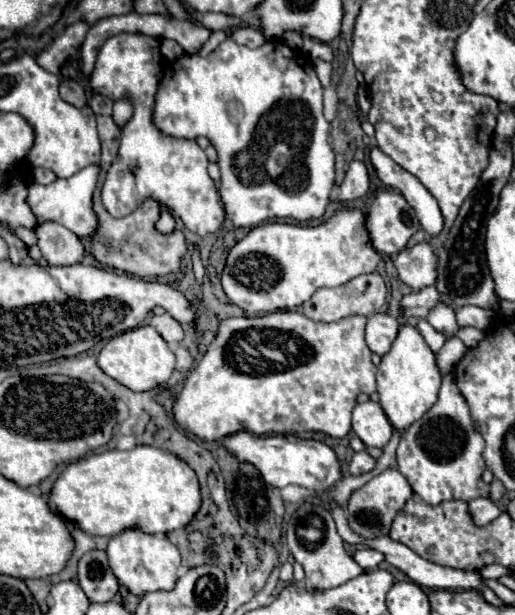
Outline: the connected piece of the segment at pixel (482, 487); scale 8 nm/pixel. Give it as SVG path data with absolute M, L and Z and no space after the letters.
M446 374L442 376L436 404L420 420L404 430L396 450L398 470L404 474L412 490L430 506L438 506L440 502L454 498L464 502L480 496L488 498L490 484L482 480L482 472L486 470L482 458L484 446L484 438L474 428L468 404L456 386L454 374Z

